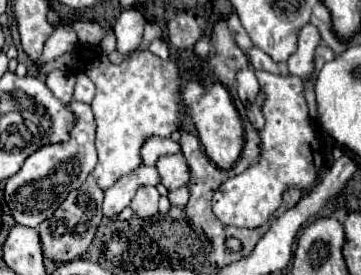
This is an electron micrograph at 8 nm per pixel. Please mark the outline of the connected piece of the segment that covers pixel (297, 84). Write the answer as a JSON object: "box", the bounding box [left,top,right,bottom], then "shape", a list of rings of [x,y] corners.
{"box":[212,70,324,228],"shape":[[[262,70],[256,72],[256,78],[260,82],[260,92],[264,92],[262,114],[266,118],[264,128],[258,130],[260,160],[248,166],[242,174],[228,178],[212,198],[214,214],[224,224],[238,228],[258,228],[266,224],[280,208],[282,194],[286,190],[310,190],[324,168],[320,136],[308,114],[302,80],[292,74],[280,76]]]}

